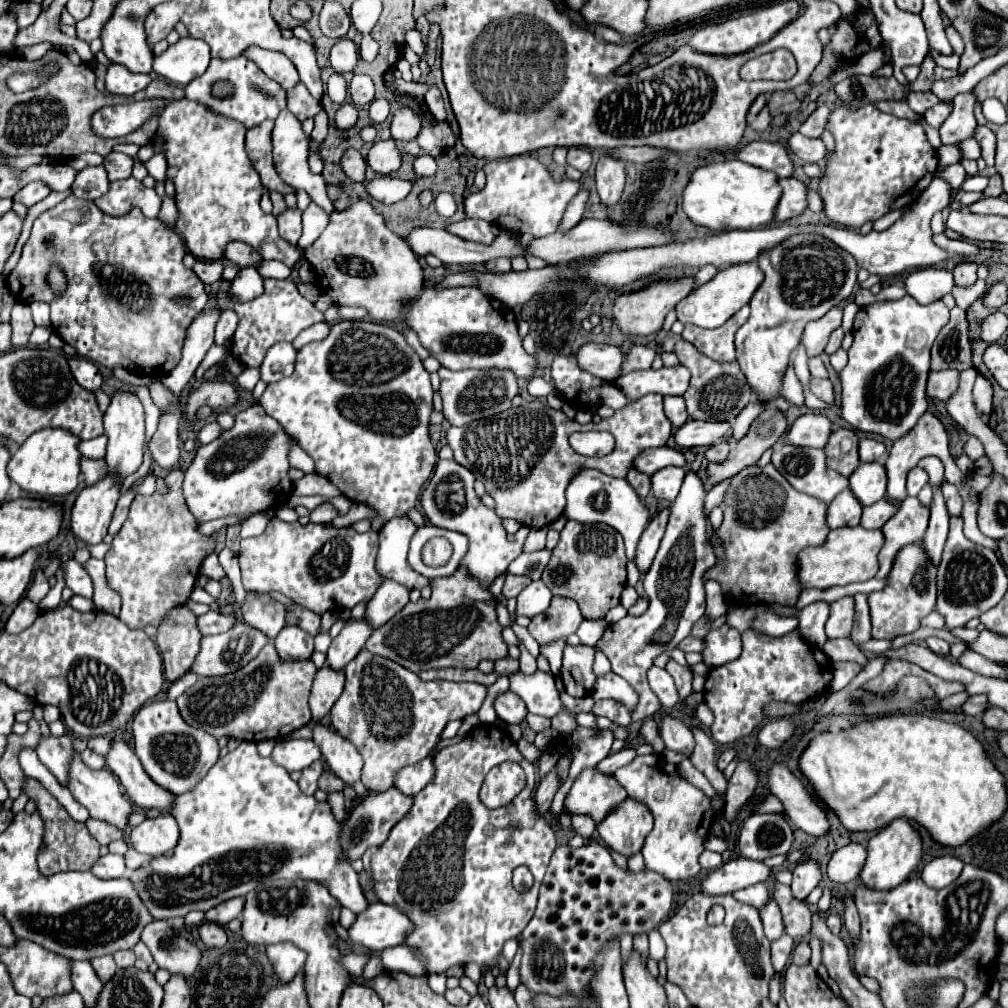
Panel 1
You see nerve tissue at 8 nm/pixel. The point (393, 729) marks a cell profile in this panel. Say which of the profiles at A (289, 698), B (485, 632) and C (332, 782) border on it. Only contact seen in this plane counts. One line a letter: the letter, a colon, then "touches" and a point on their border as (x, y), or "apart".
A: apart
B: touches (392, 660)
C: apart

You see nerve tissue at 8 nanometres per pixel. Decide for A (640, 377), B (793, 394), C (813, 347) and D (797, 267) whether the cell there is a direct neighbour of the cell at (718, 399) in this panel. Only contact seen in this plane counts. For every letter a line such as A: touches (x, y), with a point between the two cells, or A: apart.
A: touches (690, 376)
B: apart
C: apart
D: touches (746, 378)

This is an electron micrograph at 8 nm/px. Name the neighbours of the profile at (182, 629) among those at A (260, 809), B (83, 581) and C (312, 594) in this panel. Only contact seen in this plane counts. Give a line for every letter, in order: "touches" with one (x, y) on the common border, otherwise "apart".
A: apart
B: apart
C: apart

